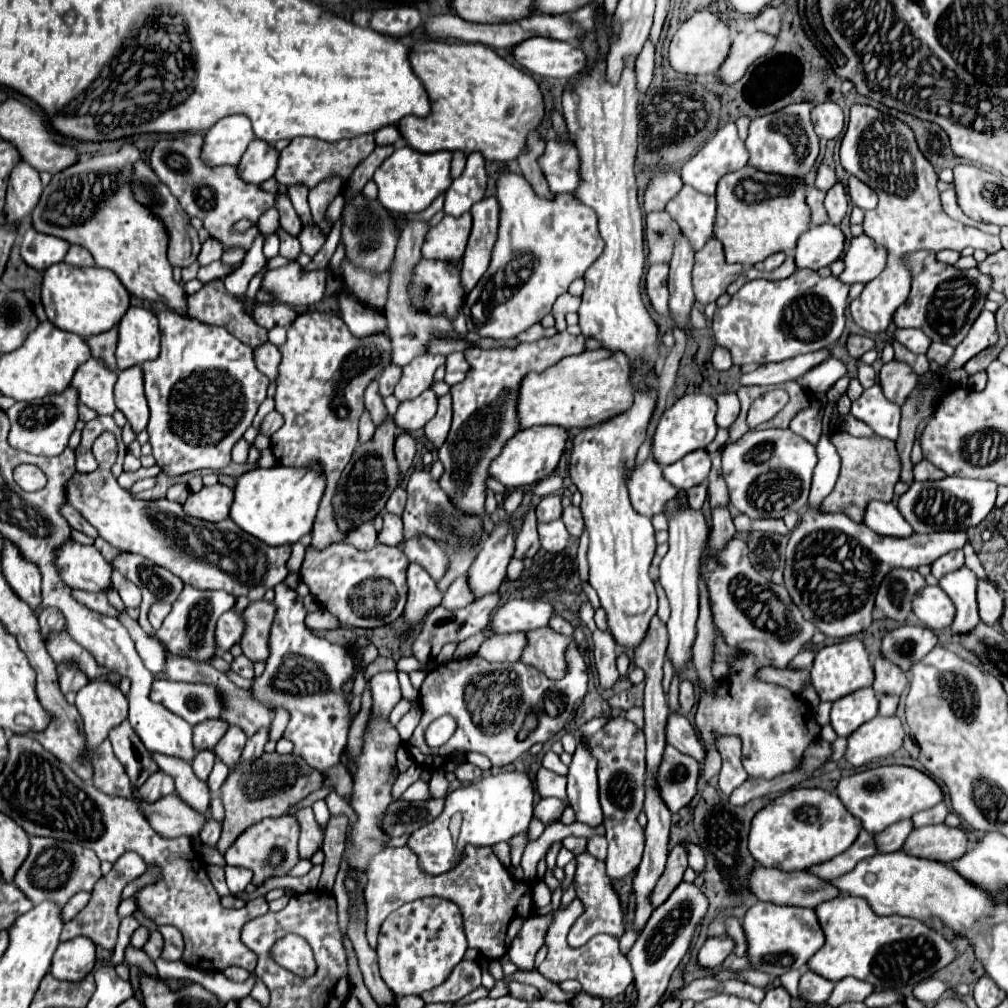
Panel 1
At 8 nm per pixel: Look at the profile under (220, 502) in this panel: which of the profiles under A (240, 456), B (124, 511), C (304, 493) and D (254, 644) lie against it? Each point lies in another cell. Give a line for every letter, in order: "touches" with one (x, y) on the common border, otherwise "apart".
A: apart
B: touches (200, 518)
C: touches (231, 503)
D: apart

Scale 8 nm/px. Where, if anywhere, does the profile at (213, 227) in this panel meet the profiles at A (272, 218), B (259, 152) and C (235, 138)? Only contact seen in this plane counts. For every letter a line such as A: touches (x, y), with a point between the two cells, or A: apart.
A: touches (263, 212)
B: touches (243, 180)
C: touches (211, 164)

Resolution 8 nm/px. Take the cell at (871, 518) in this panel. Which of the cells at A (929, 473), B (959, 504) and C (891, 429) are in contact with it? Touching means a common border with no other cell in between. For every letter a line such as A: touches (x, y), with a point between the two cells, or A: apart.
A: apart
B: touches (903, 517)
C: apart

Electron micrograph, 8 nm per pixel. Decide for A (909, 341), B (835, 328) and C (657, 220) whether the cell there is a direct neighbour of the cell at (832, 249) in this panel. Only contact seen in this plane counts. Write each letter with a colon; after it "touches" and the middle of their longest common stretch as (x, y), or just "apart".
A: apart
B: touches (807, 268)
C: apart

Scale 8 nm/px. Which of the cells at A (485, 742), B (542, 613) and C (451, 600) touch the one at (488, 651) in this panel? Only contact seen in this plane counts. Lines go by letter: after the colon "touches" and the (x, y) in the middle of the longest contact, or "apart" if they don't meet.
A: touches (497, 661)
B: touches (509, 631)
C: apart

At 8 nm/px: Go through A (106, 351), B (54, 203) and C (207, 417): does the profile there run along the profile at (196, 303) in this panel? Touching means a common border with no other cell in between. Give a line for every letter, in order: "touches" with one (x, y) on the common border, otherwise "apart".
A: apart
B: touches (188, 307)
C: touches (224, 328)

